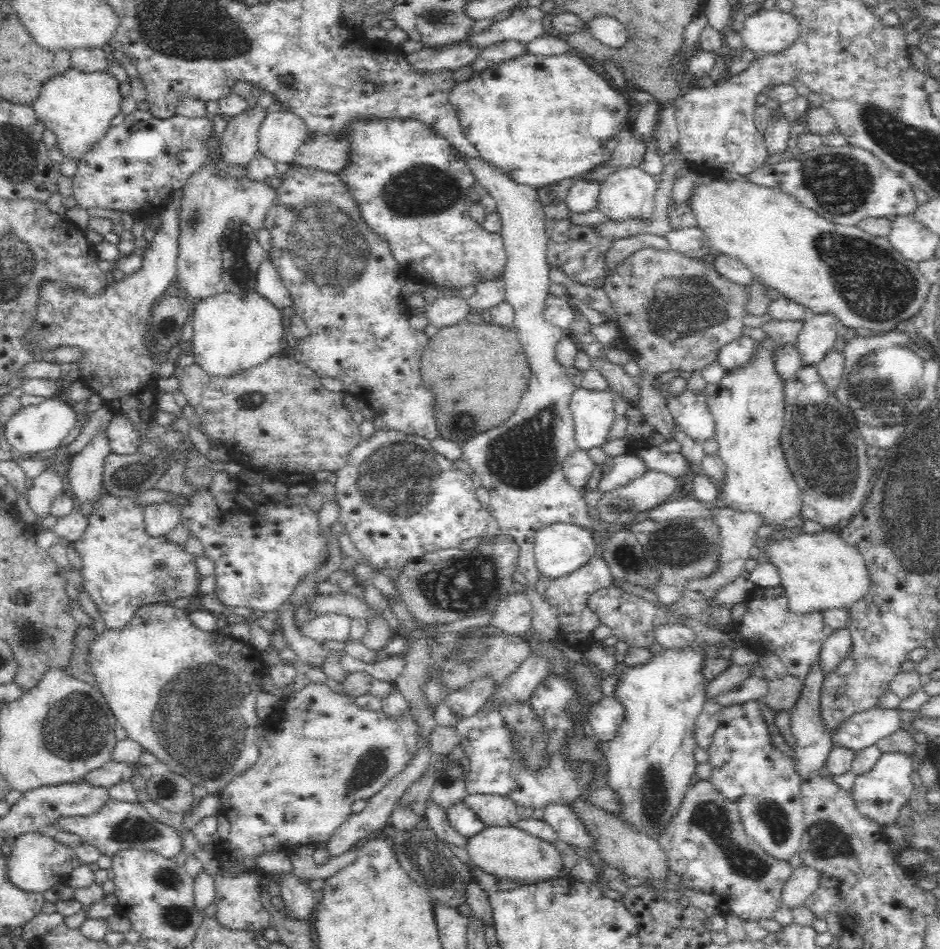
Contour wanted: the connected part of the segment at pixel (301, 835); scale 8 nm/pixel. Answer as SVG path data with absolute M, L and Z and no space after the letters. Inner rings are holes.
M313 675L308 684L276 703L276 711L263 721L265 731L258 741L256 762L234 777L218 795L220 813L227 816L231 826L228 838L215 842L212 850L219 862L219 870L213 876L215 919L222 926L249 931L265 928L272 917L259 905L262 900L259 882L269 874L258 868L256 860L262 854L282 852L292 856L294 849L300 846L315 847L322 842L328 843L338 828L352 817L352 804L356 800L367 801L381 792L416 758L424 746L424 735L420 733L414 714L415 708L410 707L395 717L381 710L362 709L346 694L334 692L334 688L328 687L318 675Z

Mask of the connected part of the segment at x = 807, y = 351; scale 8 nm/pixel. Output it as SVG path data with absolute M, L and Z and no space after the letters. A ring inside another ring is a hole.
M831 314L809 315L805 319L803 330L795 343L804 367L815 368L824 358L827 358L828 352L834 346L837 337L836 327L839 324L840 322Z

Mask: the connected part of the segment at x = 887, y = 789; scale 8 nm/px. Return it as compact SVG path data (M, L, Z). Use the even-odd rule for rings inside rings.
M888 752L882 754L872 770L858 775L850 790L851 800L854 801L854 808L866 820L877 824L879 828L885 829L892 824L898 824L898 816L902 806L908 802L914 785L912 784L913 759L908 754L901 752Z

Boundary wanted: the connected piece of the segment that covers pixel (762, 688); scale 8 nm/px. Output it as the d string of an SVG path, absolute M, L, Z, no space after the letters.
M756 676L741 679L741 682L731 689L728 692L720 692L712 701L724 708L749 701L759 702L768 692L767 680Z

